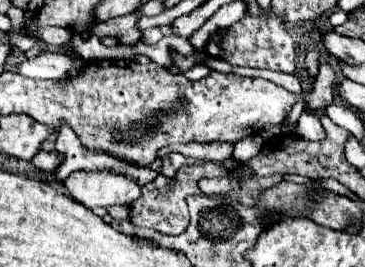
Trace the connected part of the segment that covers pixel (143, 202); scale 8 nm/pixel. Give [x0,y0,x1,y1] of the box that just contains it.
[130,164,226,234]

